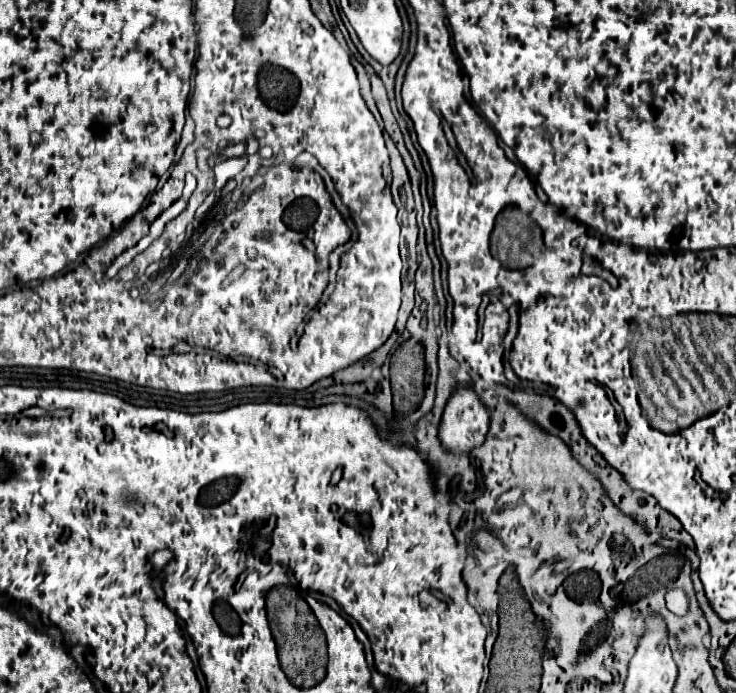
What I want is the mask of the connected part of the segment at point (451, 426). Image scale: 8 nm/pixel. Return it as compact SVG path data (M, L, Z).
M457 385L451 393L443 421L441 421L441 443L449 451L471 451L483 443L489 431L489 409L471 385Z

